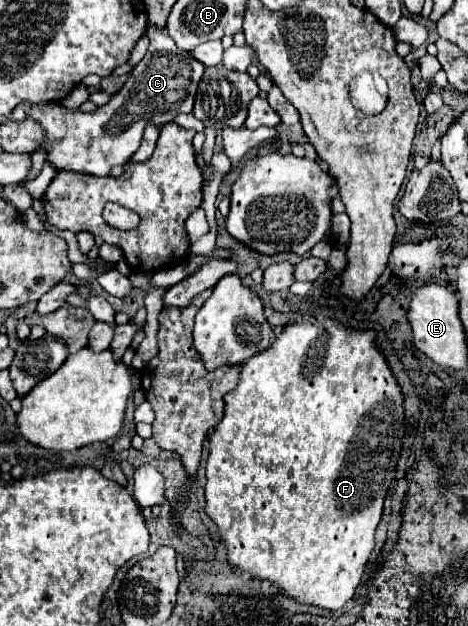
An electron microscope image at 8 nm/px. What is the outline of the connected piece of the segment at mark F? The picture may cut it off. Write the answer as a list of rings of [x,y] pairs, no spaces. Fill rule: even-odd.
[[[315,318],[315,322],[289,324],[275,338],[267,352],[253,356],[243,364],[243,372],[239,376],[239,384],[235,390],[225,396],[225,416],[217,424],[213,436],[209,438],[209,458],[207,458],[207,484],[205,512],[217,524],[221,538],[227,544],[227,560],[241,572],[249,572],[251,576],[259,576],[263,580],[271,580],[281,586],[281,590],[295,598],[297,602],[315,604],[327,610],[339,610],[345,606],[355,588],[361,582],[369,556],[375,548],[375,530],[383,516],[383,502],[389,490],[389,484],[395,476],[395,468],[399,462],[399,452],[403,444],[403,426],[405,426],[405,396],[403,390],[393,376],[393,370],[387,364],[385,352],[377,344],[377,330],[361,330],[341,324],[339,320]]]

